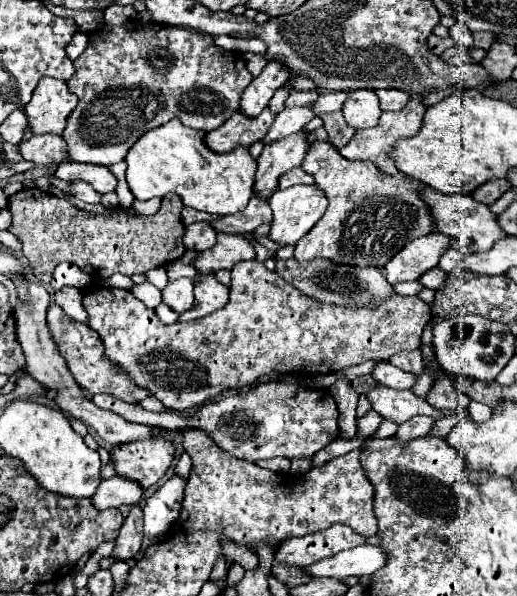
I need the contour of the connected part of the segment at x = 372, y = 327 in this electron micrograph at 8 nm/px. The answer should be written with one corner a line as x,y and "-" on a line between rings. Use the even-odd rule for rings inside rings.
240,261
234,265
228,305
202,321
164,325
152,309
138,301
130,291
122,289
102,287
84,291
82,305
88,313
88,327
96,333
110,333
100,335
104,357
122,369
138,387
148,389
166,409
174,411
198,407
226,389
242,389
272,371
324,375
364,361
388,361
396,353
418,349
422,329
432,319
430,307
422,299
402,297
398,293
364,307
320,303
302,295
294,285
284,281
278,273
268,271
258,261

